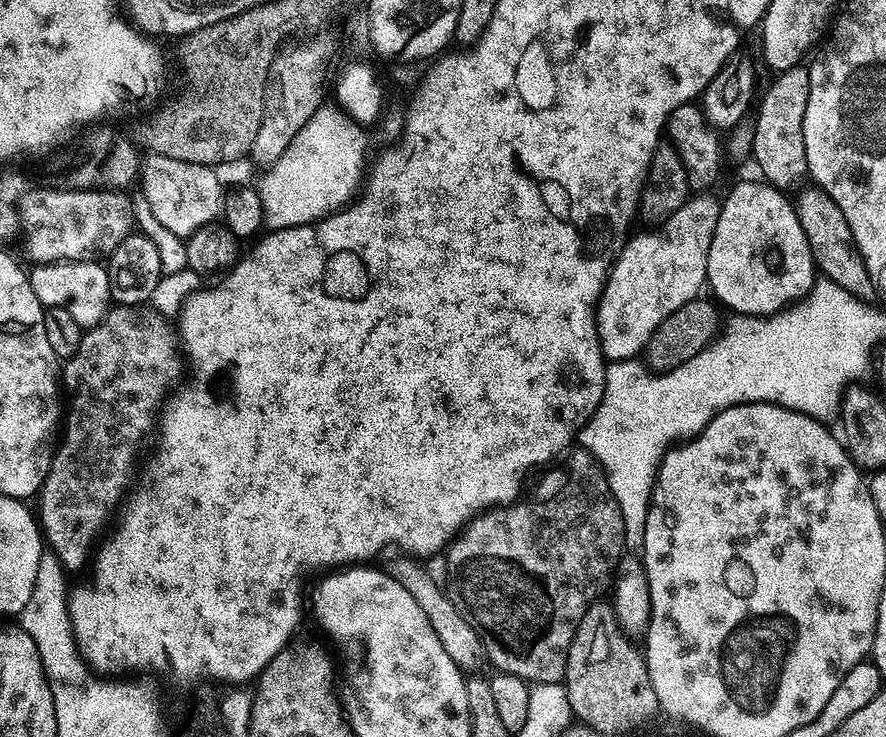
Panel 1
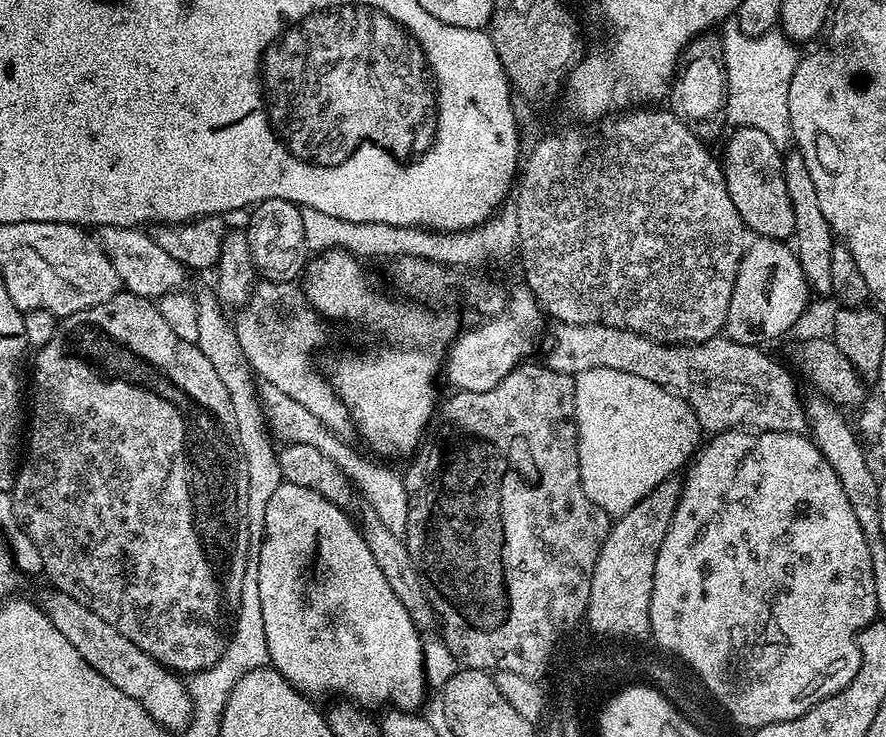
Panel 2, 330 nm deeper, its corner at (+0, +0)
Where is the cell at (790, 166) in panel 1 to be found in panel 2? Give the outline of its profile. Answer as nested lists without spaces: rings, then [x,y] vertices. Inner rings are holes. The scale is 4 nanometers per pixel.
[[[792,150],[784,156],[784,178],[786,191],[790,194],[790,206],[794,206],[794,251],[800,259],[802,274],[809,289],[817,297],[831,297],[830,250],[834,243],[832,227],[826,222],[826,214],[822,214],[818,190],[814,190],[814,181],[810,179],[810,170],[806,170],[806,162],[801,152]]]

